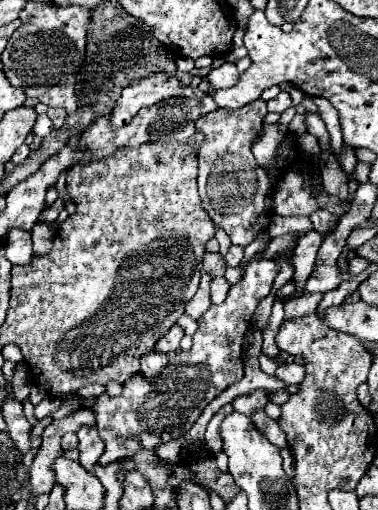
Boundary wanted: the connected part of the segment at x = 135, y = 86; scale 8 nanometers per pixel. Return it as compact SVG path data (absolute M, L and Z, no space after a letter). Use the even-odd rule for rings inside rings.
M152 73L140 81L132 81L126 89L122 89L120 99L116 101L110 113L110 125L120 129L120 125L128 125L128 121L144 107L152 107L170 97L202 98L206 94L198 87L190 88L180 85L176 77L168 73Z

